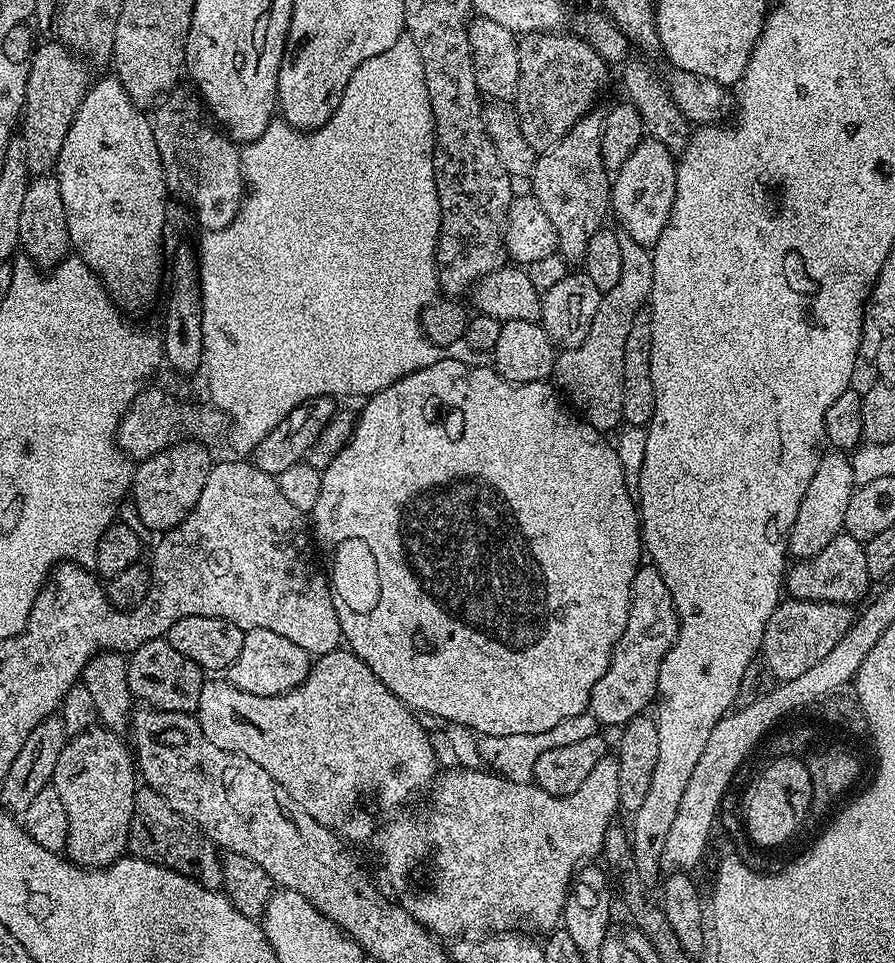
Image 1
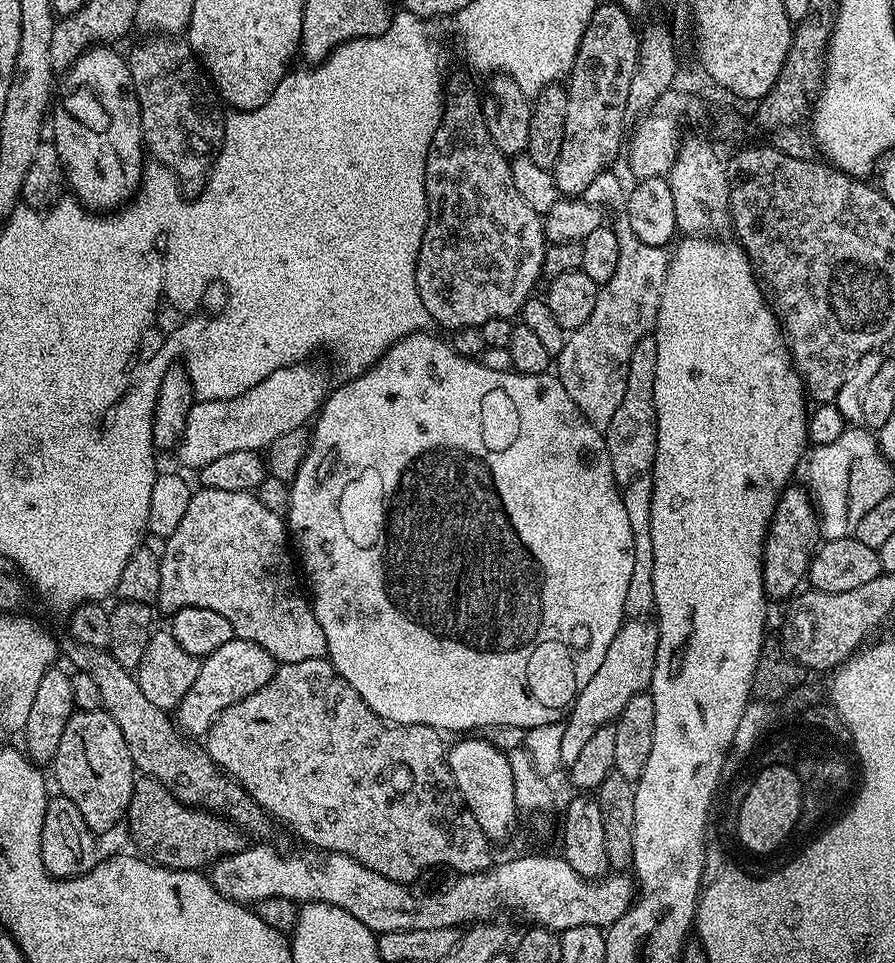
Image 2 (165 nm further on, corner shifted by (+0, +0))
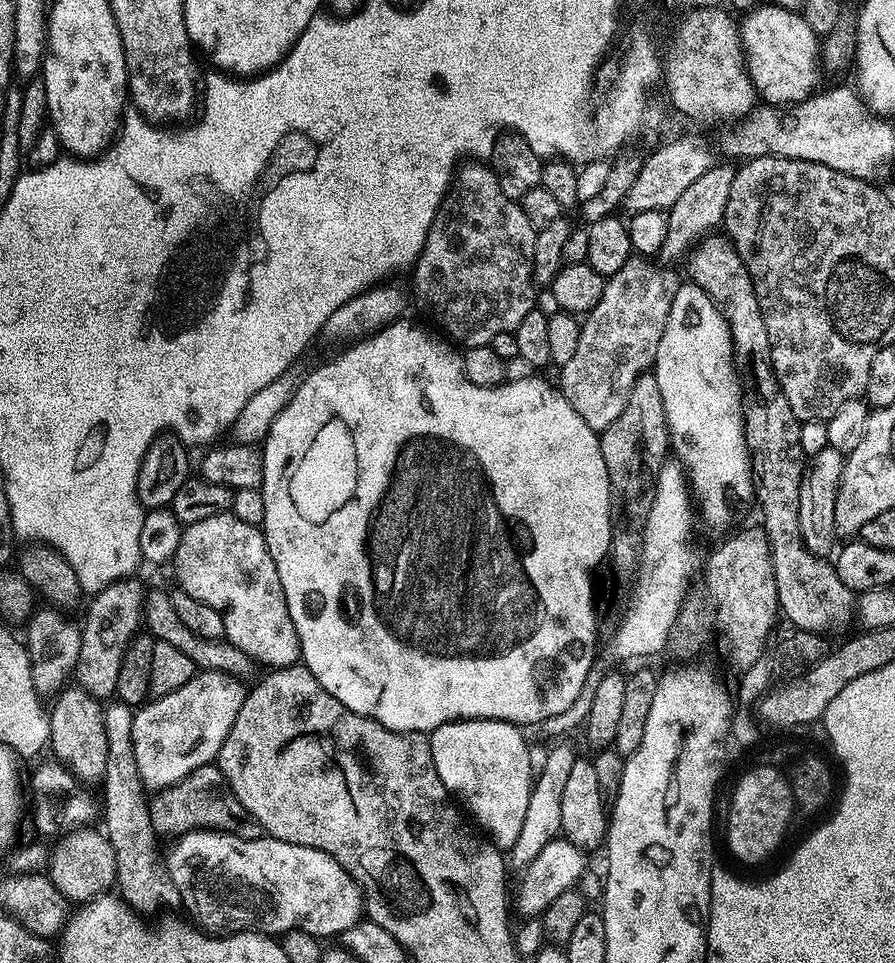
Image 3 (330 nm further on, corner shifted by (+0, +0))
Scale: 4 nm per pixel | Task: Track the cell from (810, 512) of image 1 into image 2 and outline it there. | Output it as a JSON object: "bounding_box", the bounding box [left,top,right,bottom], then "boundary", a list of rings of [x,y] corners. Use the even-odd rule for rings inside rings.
{"bounding_box":[764,486,821,601],"boundary":[[[795,486],[785,488],[776,503],[776,512],[772,515],[764,541],[764,595],[769,601],[784,600],[797,591],[795,588],[800,580],[802,584],[808,575],[812,554],[821,540],[820,518],[809,489]]]}

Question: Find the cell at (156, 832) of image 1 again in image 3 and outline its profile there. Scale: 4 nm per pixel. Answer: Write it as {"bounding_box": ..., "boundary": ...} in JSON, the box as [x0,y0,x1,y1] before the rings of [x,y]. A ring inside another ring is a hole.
{"bounding_box":[148,763,265,840],"boundary":[[[215,763],[198,766],[198,770],[194,770],[186,778],[159,789],[149,799],[148,809],[150,822],[160,838],[179,838],[187,832],[207,831],[227,832],[230,836],[247,840],[259,840],[265,835],[263,826],[252,817],[250,810],[246,810],[246,806],[242,806],[242,802],[238,802]]]}

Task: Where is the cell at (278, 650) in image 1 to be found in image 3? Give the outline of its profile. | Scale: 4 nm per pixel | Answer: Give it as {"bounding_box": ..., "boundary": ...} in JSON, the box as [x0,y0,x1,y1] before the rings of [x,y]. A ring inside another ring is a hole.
{"bounding_box":[132,670,246,790],"boundary":[[[200,670],[186,682],[186,686],[178,686],[174,694],[166,694],[149,699],[143,706],[135,709],[132,718],[132,741],[134,754],[138,758],[140,777],[149,789],[159,790],[186,778],[198,766],[213,763],[222,750],[222,742],[226,742],[226,734],[230,734],[230,726],[234,726],[234,718],[238,718],[238,710],[242,710],[242,702],[246,695],[241,681],[229,672]]]}

